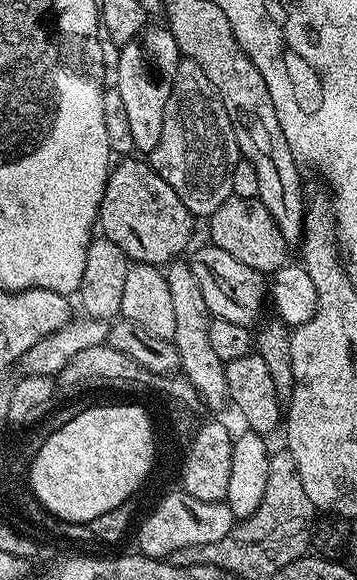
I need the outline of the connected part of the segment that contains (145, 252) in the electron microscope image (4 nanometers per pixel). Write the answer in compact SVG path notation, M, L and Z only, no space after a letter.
M119 159L111 167L96 224L101 235L124 250L127 260L165 266L171 260L179 259L191 247L196 217L184 202L180 202L180 194L176 194L176 190L172 190L172 186L168 186L168 182L160 178L145 159L134 159Z

